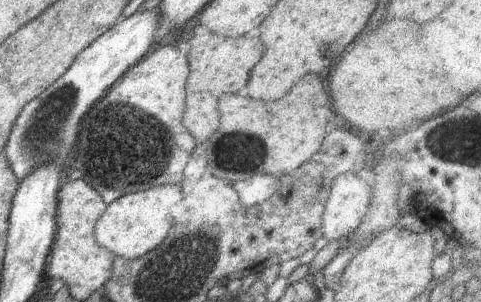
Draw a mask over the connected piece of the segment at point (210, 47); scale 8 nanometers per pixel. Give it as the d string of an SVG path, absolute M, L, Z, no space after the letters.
M208 31L205 34L188 36L190 53L189 75L185 86L186 110L183 114L184 128L195 138L197 144L208 142L209 138L220 129L220 111L218 99L226 92L240 92L248 84L252 68L264 54L264 44L258 38L238 36L224 38Z

